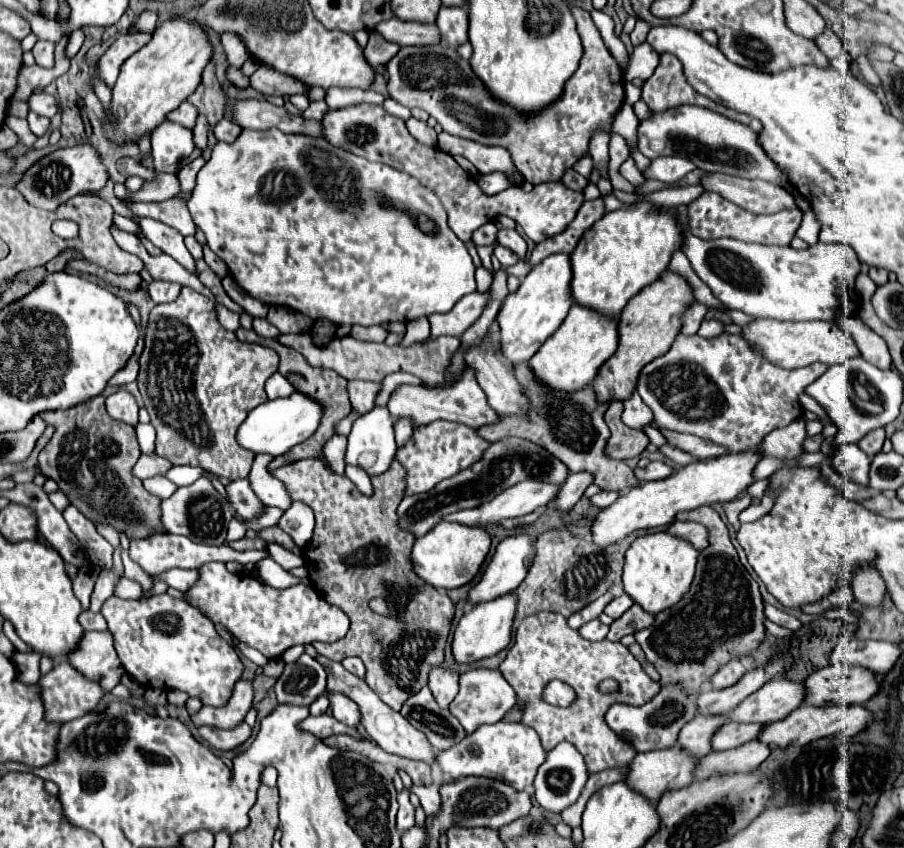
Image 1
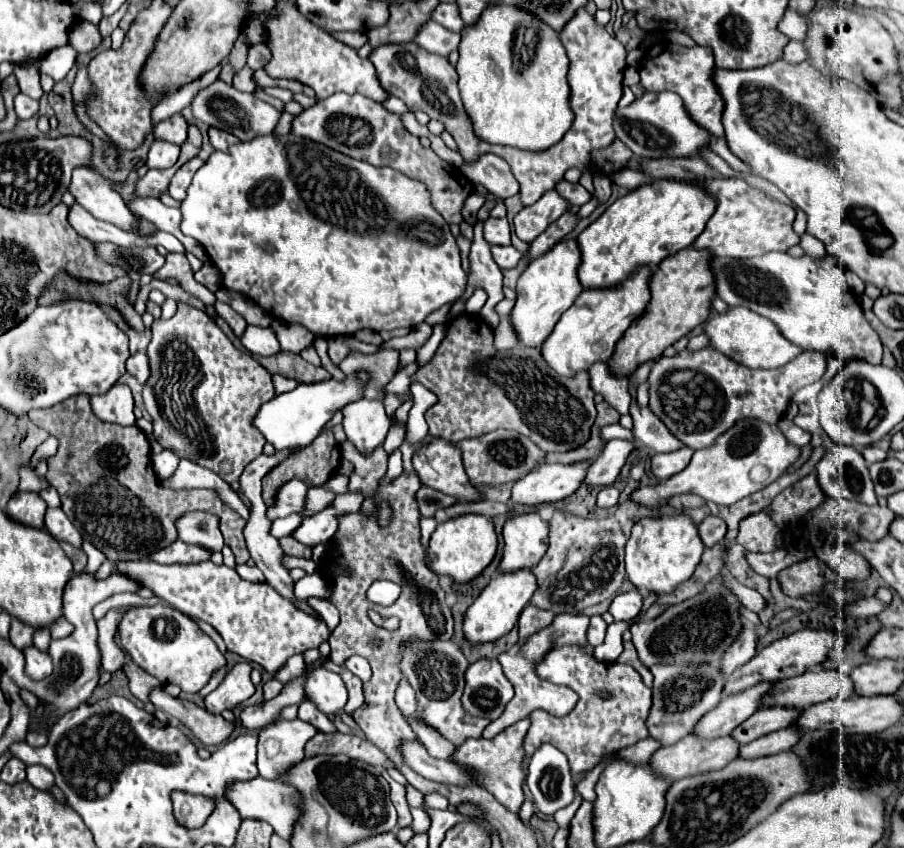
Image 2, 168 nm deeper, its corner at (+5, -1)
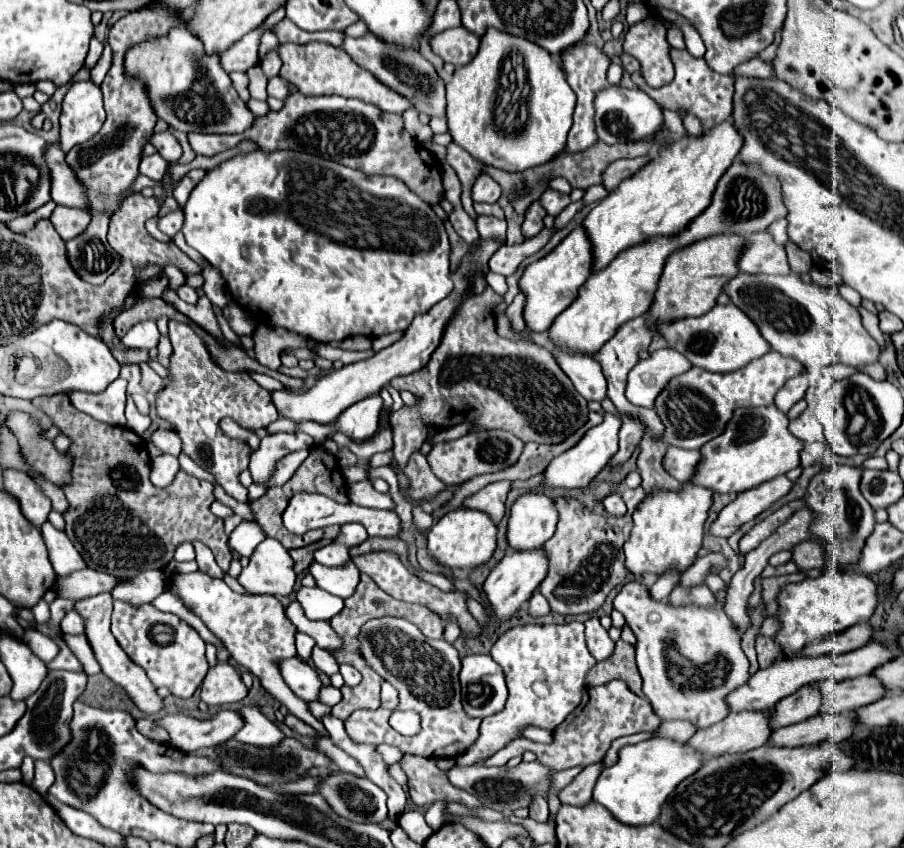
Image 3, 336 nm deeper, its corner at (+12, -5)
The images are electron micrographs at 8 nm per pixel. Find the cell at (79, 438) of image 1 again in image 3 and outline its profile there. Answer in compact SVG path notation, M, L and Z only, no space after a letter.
M56 394L56 396L42 396L32 400L36 408L40 408L46 416L50 416L52 424L60 428L64 436L72 440L68 448L68 456L72 458L72 470L70 470L70 482L62 486L66 500L68 500L68 510L62 514L66 528L64 532L84 558L88 568L114 574L120 578L134 578L142 570L152 570L152 568L164 568L176 550L178 544L182 542L192 542L192 540L202 540L216 556L216 562L222 570L228 570L230 566L230 550L226 546L226 532L224 532L224 520L214 516L210 512L210 504L216 500L214 498L214 486L210 482L198 480L184 470L178 472L176 480L172 486L160 490L156 488L148 474L150 474L150 456L146 452L146 442L140 438L136 432L124 428L124 426L108 426L102 422L96 422L88 414L76 410L68 398L68 394Z

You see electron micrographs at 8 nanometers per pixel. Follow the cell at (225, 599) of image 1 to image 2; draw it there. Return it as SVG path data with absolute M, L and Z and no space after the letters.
M211 560L197 564L171 564L161 566L157 562L119 562L113 572L125 574L137 584L153 590L159 598L177 606L183 614L209 622L225 640L229 652L239 654L249 662L261 664L271 676L285 666L293 654L301 654L309 648L319 648L329 638L329 628L323 620L315 620L293 606L291 600L277 594L267 584L253 584L243 580L235 570L213 564Z

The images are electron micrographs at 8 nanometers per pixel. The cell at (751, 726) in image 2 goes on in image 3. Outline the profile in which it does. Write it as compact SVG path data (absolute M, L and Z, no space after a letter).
M802 686L792 696L782 698L772 708L772 730L798 724L802 720L808 720L818 714L820 708L820 696L812 686Z

